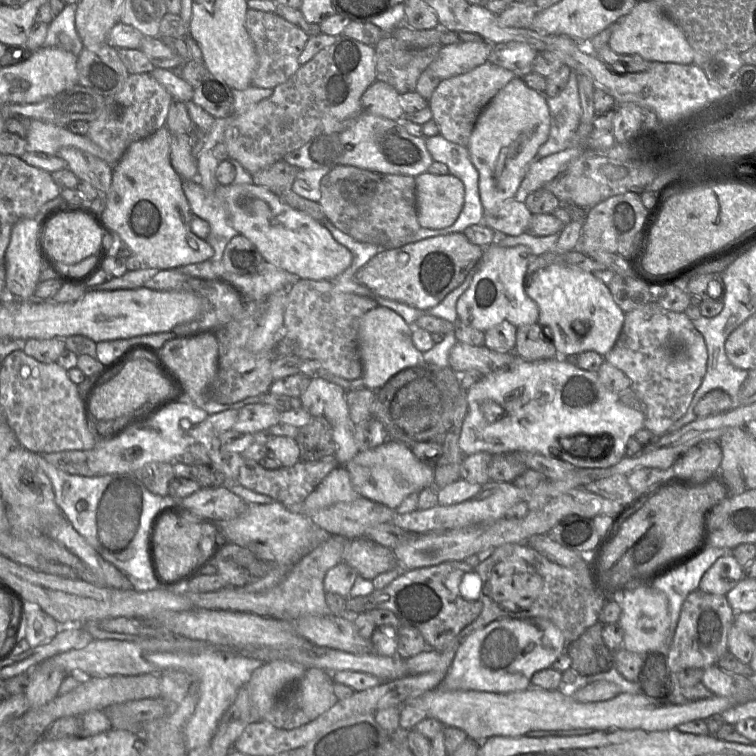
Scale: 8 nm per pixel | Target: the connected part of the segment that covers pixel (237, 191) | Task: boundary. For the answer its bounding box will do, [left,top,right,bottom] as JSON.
[214,184,353,281]

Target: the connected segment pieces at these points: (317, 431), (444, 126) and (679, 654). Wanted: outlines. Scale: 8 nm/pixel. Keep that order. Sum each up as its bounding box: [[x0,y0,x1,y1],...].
[[295,417,336,462],[427,61,516,147],[667,589,735,674]]

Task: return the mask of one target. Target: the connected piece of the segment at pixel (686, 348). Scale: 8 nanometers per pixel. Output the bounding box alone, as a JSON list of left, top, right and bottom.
[603,301,707,436]

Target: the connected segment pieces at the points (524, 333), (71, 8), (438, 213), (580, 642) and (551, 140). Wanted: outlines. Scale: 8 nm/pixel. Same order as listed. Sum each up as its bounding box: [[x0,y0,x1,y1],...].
[[514,323,558,361],[42,3,84,56],[415,172,465,229],[565,622,614,675],[536,71,582,159]]

